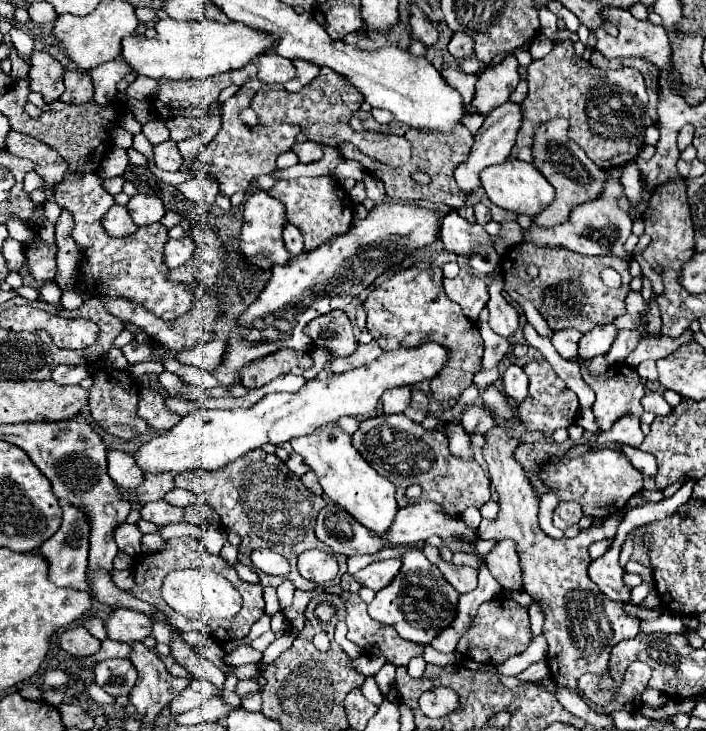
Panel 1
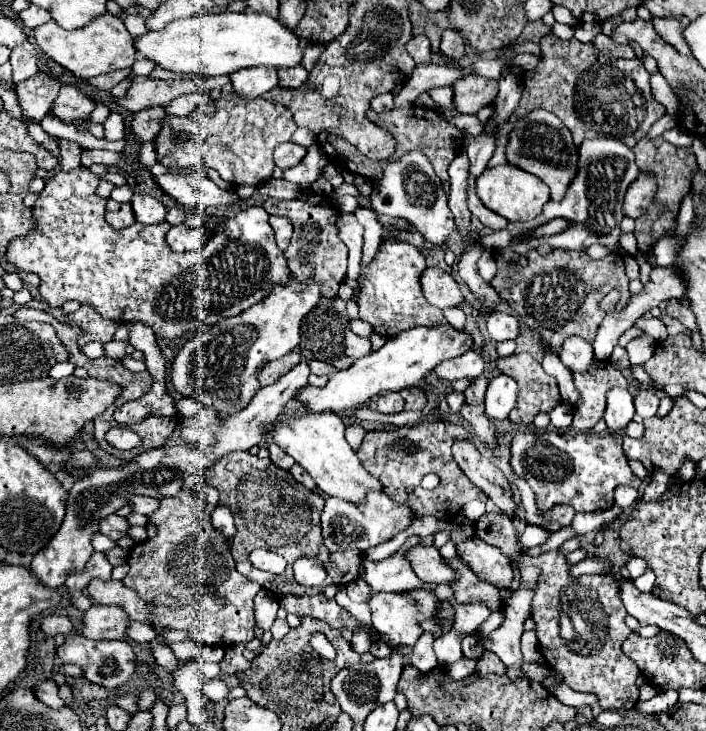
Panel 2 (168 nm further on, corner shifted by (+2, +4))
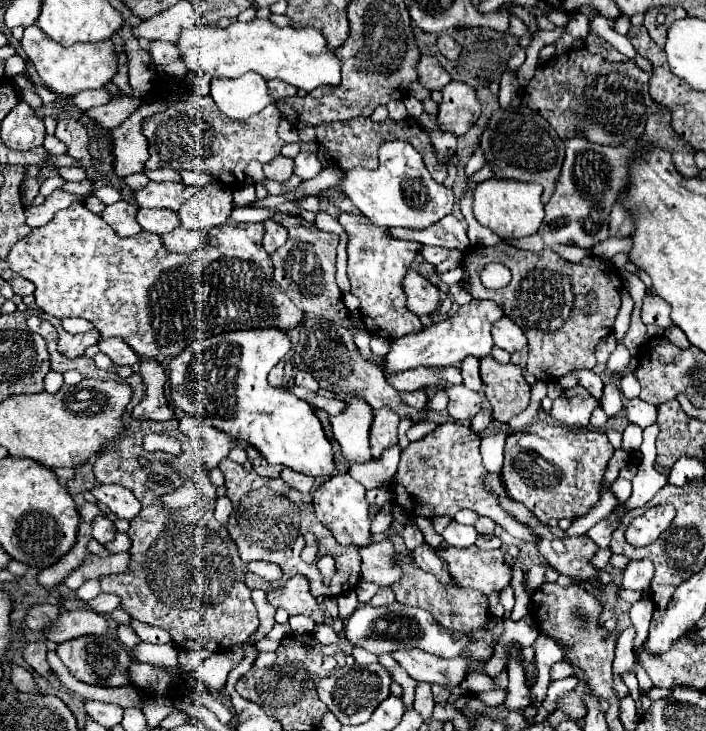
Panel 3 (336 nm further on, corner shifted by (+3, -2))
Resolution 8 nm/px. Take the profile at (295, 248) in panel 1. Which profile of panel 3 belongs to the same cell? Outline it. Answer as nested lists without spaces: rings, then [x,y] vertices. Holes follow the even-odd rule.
[[[266,220],[266,222],[264,222],[264,228],[266,228],[266,234],[264,234],[262,246],[264,246],[264,250],[266,250],[268,254],[272,254],[276,248],[280,248],[280,246],[286,242],[288,230],[286,230],[282,224],[274,222],[274,220]]]

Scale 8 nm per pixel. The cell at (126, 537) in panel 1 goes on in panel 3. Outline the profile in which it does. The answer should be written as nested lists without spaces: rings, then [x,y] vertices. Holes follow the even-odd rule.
[[[96,516],[92,520],[92,538],[94,540],[98,540],[100,544],[106,544],[106,542],[114,540],[114,536],[116,536],[116,528],[114,528],[114,524],[112,524],[110,518]]]

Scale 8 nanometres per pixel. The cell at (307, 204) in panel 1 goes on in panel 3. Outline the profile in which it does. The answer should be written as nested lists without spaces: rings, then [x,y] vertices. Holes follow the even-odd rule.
[[[286,216],[282,224],[288,230],[288,240],[270,256],[274,262],[276,282],[302,312],[334,320],[346,310],[342,302],[342,292],[336,284],[338,236],[322,232],[320,228],[316,228],[316,224],[310,224],[300,216]]]

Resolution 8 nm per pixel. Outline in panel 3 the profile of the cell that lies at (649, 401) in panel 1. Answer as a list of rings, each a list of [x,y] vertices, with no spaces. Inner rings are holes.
[[[632,398],[624,404],[624,412],[630,424],[636,424],[640,428],[648,428],[656,422],[656,408],[640,398]]]

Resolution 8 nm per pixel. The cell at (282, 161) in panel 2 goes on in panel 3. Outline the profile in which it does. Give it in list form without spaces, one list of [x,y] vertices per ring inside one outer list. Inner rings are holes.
[[[276,156],[268,164],[264,164],[264,174],[270,180],[284,182],[284,180],[288,180],[292,176],[292,168],[294,168],[294,160],[284,158],[284,156]]]

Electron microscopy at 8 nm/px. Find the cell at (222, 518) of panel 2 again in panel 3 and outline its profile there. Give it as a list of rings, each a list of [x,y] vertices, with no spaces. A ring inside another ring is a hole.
[[[220,496],[216,500],[216,510],[214,510],[214,518],[220,522],[220,524],[228,524],[228,518],[230,518],[230,512],[232,512],[232,504],[228,500],[228,496]]]

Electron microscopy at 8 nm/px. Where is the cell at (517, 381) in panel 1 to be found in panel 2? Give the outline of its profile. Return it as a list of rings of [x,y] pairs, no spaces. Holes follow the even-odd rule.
[[[495,376],[485,394],[485,412],[491,420],[503,420],[517,404],[519,386],[511,376]]]

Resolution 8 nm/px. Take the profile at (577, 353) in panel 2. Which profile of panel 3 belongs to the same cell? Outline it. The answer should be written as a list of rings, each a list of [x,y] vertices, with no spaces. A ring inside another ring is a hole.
[[[578,370],[576,374],[580,378],[580,386],[584,386],[592,394],[592,398],[600,402],[602,388],[604,388],[604,382],[600,382],[600,376],[596,376],[592,370]]]

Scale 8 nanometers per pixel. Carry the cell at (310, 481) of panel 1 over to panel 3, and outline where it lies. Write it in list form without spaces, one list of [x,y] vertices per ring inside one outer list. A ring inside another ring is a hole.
[[[282,468],[280,478],[282,478],[288,486],[296,488],[296,490],[302,492],[302,494],[310,494],[310,492],[312,492],[314,478],[306,476],[306,474],[302,474],[302,472],[296,472],[296,470],[290,470],[290,468]]]

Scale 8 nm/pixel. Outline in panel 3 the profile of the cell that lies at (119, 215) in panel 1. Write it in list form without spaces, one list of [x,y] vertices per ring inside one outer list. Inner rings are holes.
[[[120,200],[112,206],[106,206],[102,218],[114,228],[118,236],[136,236],[138,232],[142,232],[142,226],[136,222],[136,212],[138,204]]]

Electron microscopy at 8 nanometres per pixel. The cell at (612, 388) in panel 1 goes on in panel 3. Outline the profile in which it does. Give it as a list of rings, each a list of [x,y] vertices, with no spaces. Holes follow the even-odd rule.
[[[574,386],[570,390],[564,390],[564,394],[552,402],[548,414],[566,426],[584,428],[588,426],[590,414],[596,406],[598,402],[584,388]]]

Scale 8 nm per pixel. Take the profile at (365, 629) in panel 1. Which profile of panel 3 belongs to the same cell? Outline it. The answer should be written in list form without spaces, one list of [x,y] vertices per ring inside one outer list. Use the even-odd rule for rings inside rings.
[[[302,576],[290,578],[282,588],[272,590],[270,594],[266,592],[266,598],[274,608],[284,608],[288,614],[306,614],[316,624],[324,622],[324,612],[308,592],[308,586],[304,584]]]

